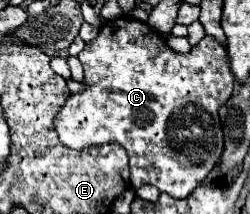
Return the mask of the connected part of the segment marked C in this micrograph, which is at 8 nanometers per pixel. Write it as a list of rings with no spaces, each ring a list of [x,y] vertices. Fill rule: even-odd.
[[[120,16],[112,22],[104,22],[98,36],[78,54],[78,60],[84,64],[84,90],[70,94],[54,118],[62,144],[72,150],[120,144],[130,156],[130,184],[134,188],[152,184],[172,198],[186,198],[198,188],[218,164],[224,146],[218,108],[228,102],[234,90],[224,46],[216,42],[216,38],[204,36],[188,54],[178,54],[166,44],[164,36],[154,32],[148,24]]]

